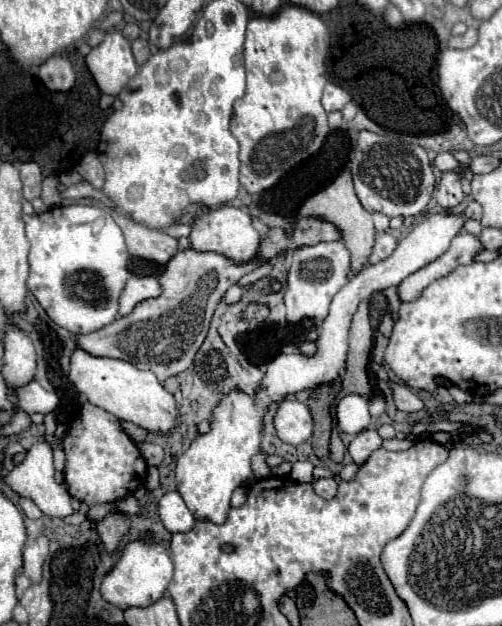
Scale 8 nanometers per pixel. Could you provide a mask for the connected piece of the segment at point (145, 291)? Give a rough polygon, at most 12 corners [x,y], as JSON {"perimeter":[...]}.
{"perimeter":[[153,276],[129,278],[119,300],[119,316],[131,314],[139,302],[161,296]]}

